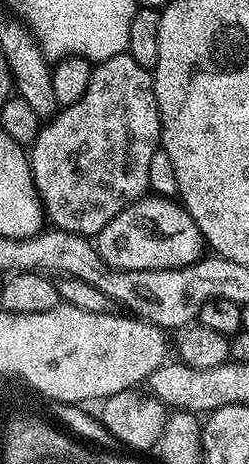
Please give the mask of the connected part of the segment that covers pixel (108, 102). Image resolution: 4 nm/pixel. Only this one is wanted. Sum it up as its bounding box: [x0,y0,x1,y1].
[28,54,161,238]

